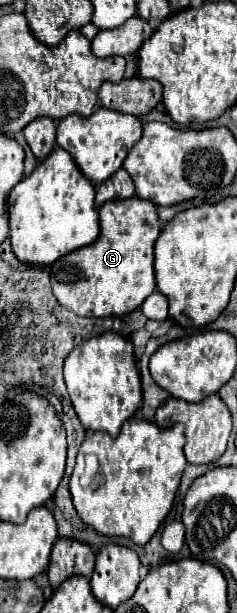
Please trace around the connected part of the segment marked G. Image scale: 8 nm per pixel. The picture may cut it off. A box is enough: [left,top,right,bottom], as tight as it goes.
[50,196,160,316]

